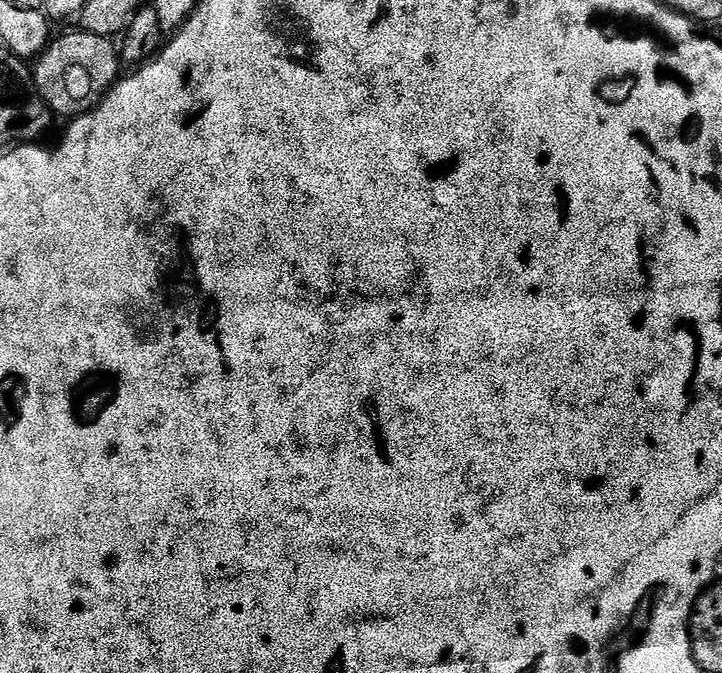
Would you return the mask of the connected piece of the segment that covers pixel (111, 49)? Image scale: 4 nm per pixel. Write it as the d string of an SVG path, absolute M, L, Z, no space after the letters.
M83 30L75 31L65 36L57 35L36 57L31 69L37 92L57 117L75 118L90 111L122 76L120 53L109 37Z

